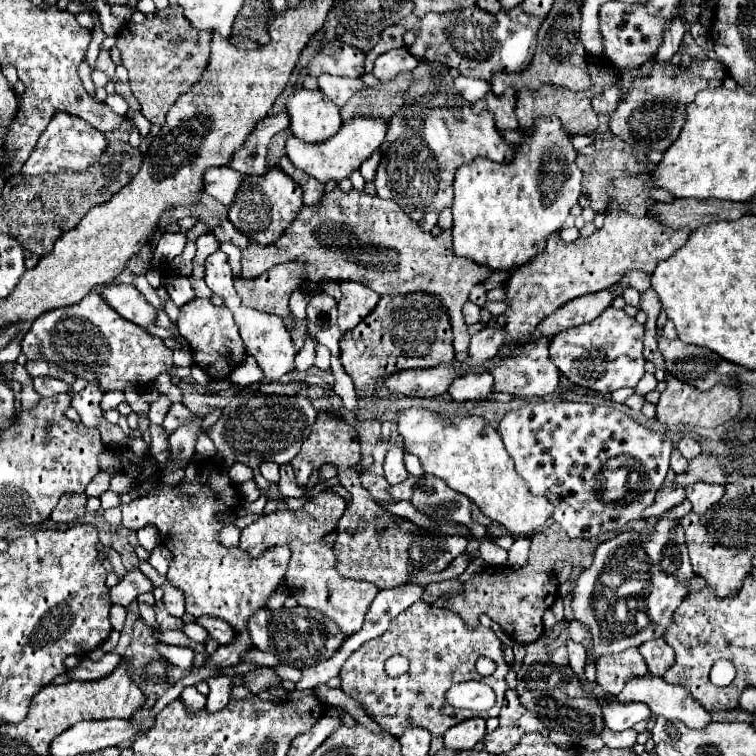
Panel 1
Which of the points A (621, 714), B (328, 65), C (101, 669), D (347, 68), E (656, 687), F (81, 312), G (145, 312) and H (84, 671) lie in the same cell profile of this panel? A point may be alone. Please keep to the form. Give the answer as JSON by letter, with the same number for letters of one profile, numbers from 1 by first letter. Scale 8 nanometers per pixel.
{"A":1,"B":2,"C":3,"D":2,"E":4,"F":5,"G":6,"H":3}

